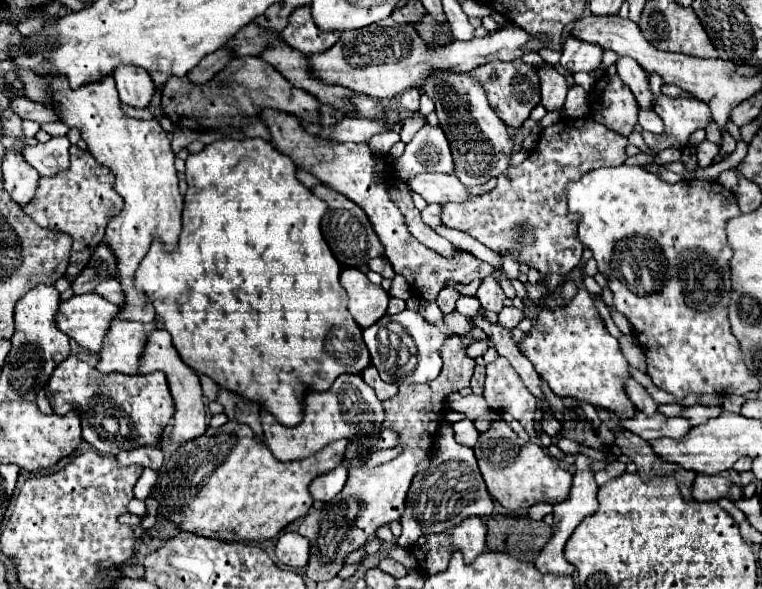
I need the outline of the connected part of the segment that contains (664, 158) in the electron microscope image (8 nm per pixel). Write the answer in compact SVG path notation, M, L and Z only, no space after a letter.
M675 147L668 148L662 152L659 152L655 157L654 160L658 165L664 165L667 163L680 161L682 156L682 152L680 149Z

